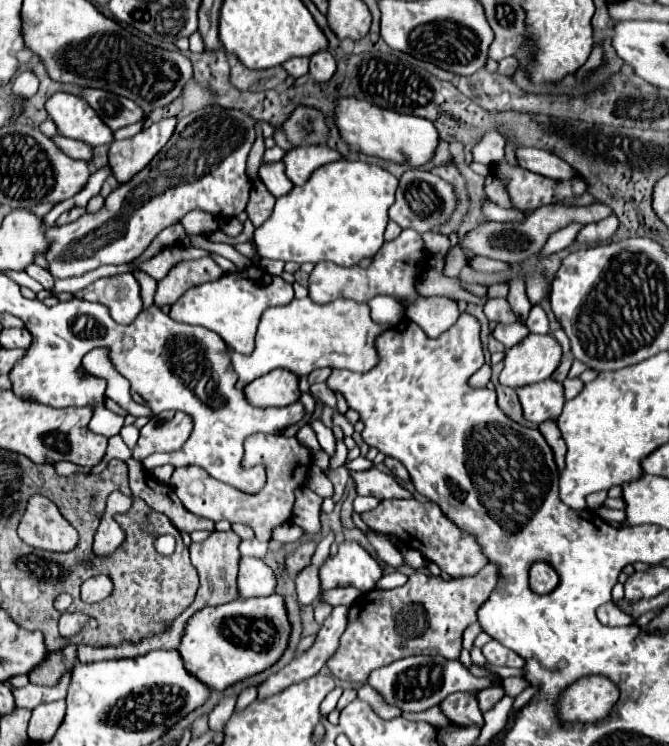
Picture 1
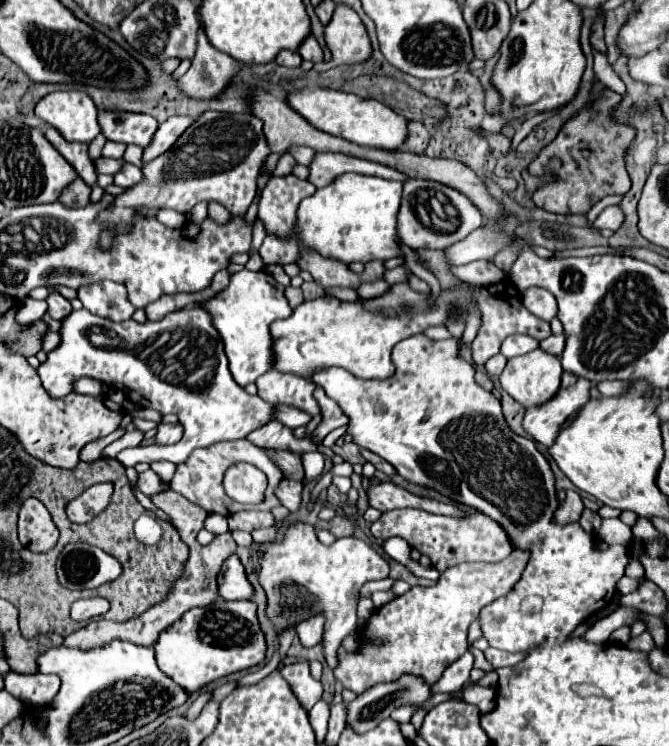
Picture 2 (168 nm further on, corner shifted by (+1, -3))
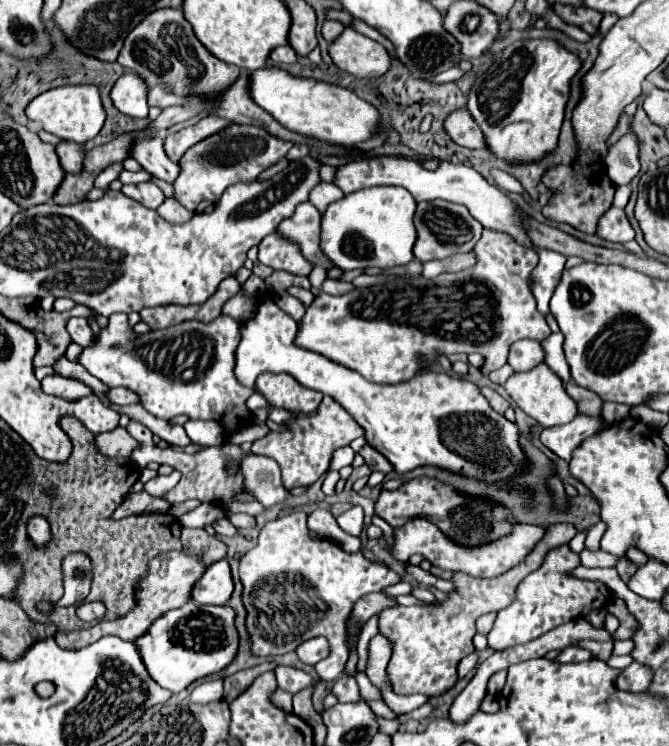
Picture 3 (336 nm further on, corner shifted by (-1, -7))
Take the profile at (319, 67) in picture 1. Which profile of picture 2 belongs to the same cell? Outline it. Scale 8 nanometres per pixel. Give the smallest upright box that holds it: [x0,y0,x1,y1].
[298,34,322,62]

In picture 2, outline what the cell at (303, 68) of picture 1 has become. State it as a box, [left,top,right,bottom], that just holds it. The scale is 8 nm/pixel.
[274,50,302,68]

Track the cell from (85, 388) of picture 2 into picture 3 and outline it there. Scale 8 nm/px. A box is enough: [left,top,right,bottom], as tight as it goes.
[42,374,92,400]

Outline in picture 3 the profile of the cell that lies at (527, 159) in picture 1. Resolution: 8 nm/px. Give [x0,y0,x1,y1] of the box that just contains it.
[444,110,486,150]

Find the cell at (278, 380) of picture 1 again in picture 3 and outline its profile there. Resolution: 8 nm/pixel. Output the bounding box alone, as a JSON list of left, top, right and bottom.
[256,374,324,414]

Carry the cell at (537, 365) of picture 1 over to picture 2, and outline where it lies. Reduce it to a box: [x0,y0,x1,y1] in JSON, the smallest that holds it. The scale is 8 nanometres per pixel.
[500,348,562,408]

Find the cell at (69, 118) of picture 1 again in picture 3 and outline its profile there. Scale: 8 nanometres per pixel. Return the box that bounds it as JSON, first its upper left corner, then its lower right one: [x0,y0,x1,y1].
[26,84,106,144]

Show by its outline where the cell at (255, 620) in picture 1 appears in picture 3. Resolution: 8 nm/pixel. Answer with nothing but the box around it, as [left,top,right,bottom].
[136,600,238,694]

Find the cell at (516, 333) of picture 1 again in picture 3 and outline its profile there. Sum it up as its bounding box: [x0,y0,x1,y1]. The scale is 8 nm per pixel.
[508,340,544,372]

